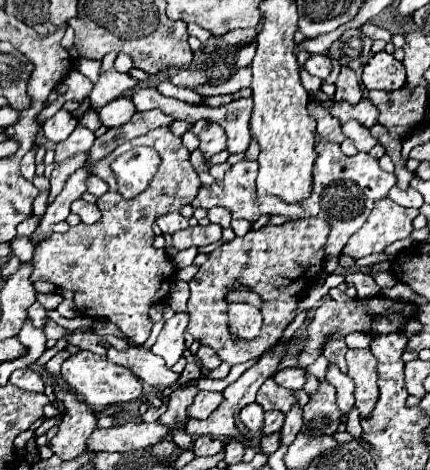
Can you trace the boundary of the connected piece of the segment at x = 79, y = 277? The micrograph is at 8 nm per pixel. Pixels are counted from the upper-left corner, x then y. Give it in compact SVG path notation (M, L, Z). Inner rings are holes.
M167 126L155 128L135 140L129 140L127 144L121 144L99 160L99 164L91 168L91 174L109 184L109 190L97 200L103 218L93 226L79 224L65 234L51 234L45 238L35 248L31 280L47 280L55 286L71 290L75 294L75 306L83 316L115 322L125 336L141 346L149 338L153 326L147 312L153 304L167 298L171 288L169 284L173 282L173 262L167 258L165 250L153 248L153 222L171 210L181 210L191 204L201 188L201 180L189 164L189 150ZM135 146L155 148L163 164L145 192L133 200L125 200L117 192L117 182L109 166L117 156Z

